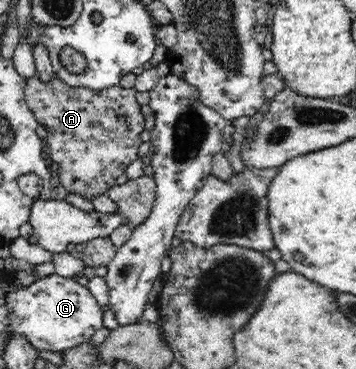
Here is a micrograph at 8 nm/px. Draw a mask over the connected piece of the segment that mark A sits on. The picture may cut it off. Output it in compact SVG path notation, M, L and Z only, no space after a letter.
M37 75L27 79L24 100L29 109L35 114L39 126L47 130L47 150L52 161L60 163L57 177L60 184L68 193L78 194L82 197L99 195L115 185L115 178L124 173L129 163L137 159L137 148L142 141L139 135L145 129L145 119L141 115L141 106L137 103L135 88L124 89L118 85L107 87L101 91L91 91L84 87L69 87L59 78L51 79L51 83L43 83Z

